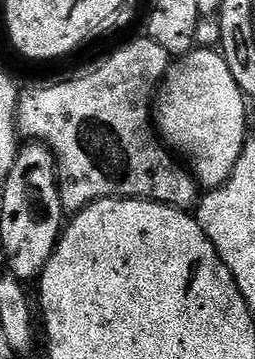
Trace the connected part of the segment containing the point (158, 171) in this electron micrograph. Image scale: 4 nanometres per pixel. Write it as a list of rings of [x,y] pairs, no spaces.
[[[141,37],[118,48],[101,67],[94,68],[81,79],[68,79],[53,87],[25,86],[21,90],[16,110],[16,130],[25,140],[43,143],[51,151],[56,160],[65,212],[75,213],[100,199],[148,199],[151,203],[164,203],[168,207],[195,208],[198,184],[191,170],[177,162],[173,152],[158,138],[150,114],[154,92],[169,66],[170,57],[166,49],[152,39]]]

